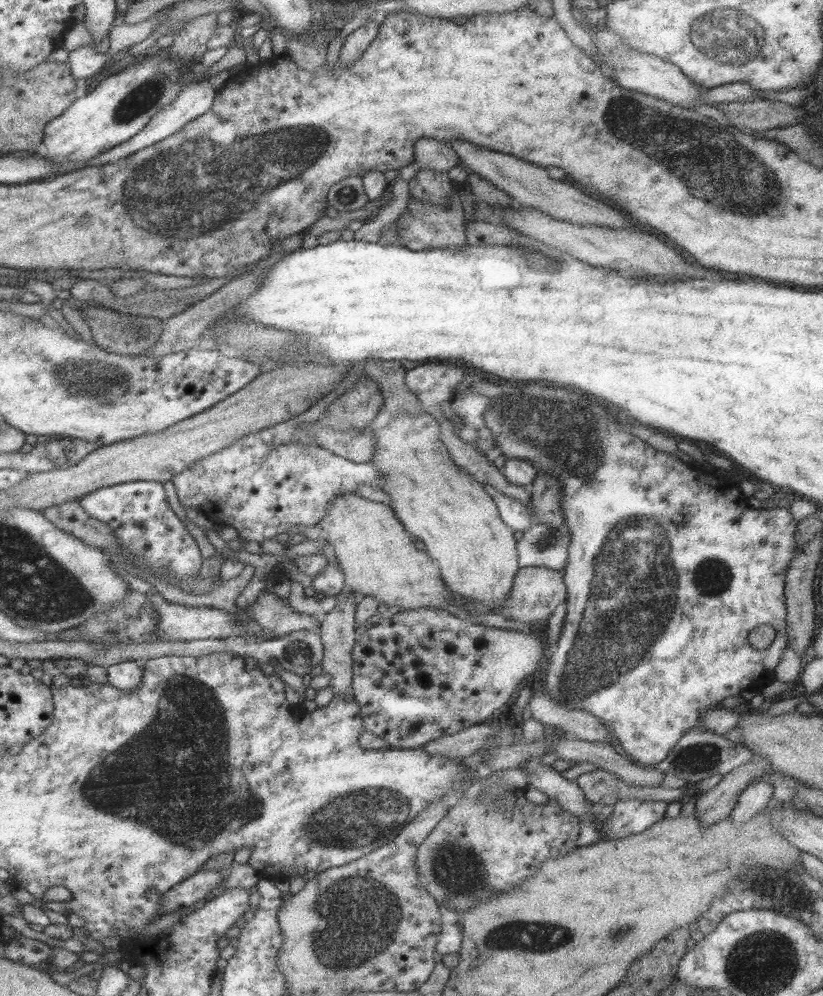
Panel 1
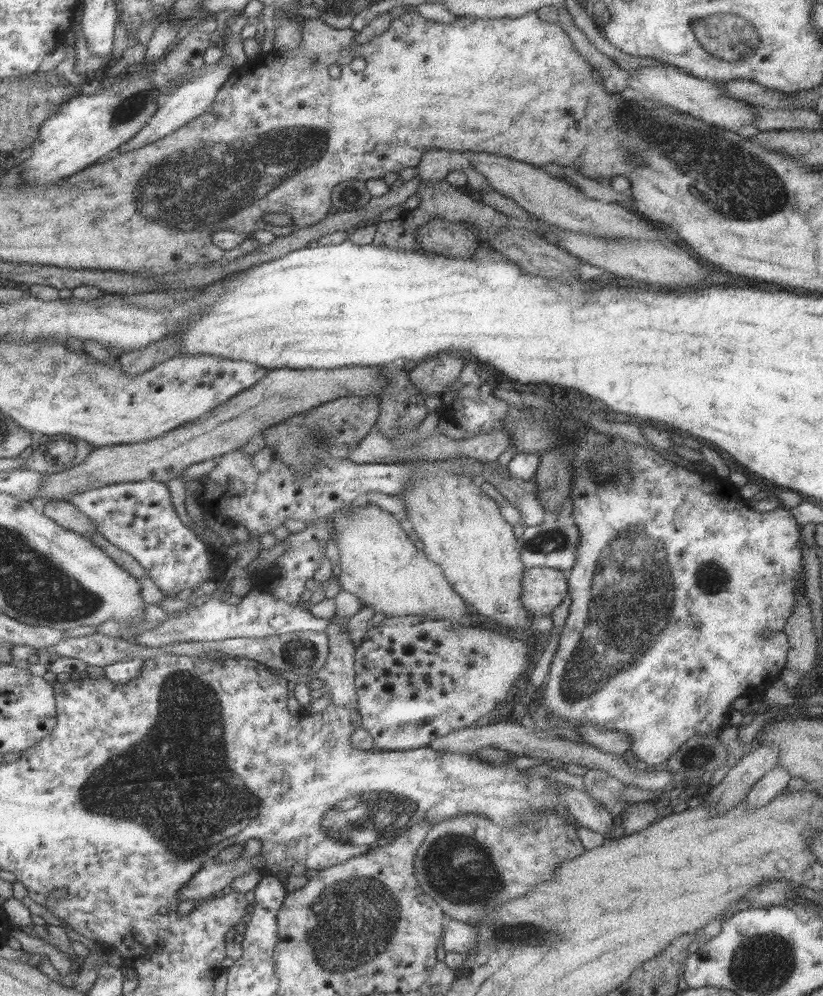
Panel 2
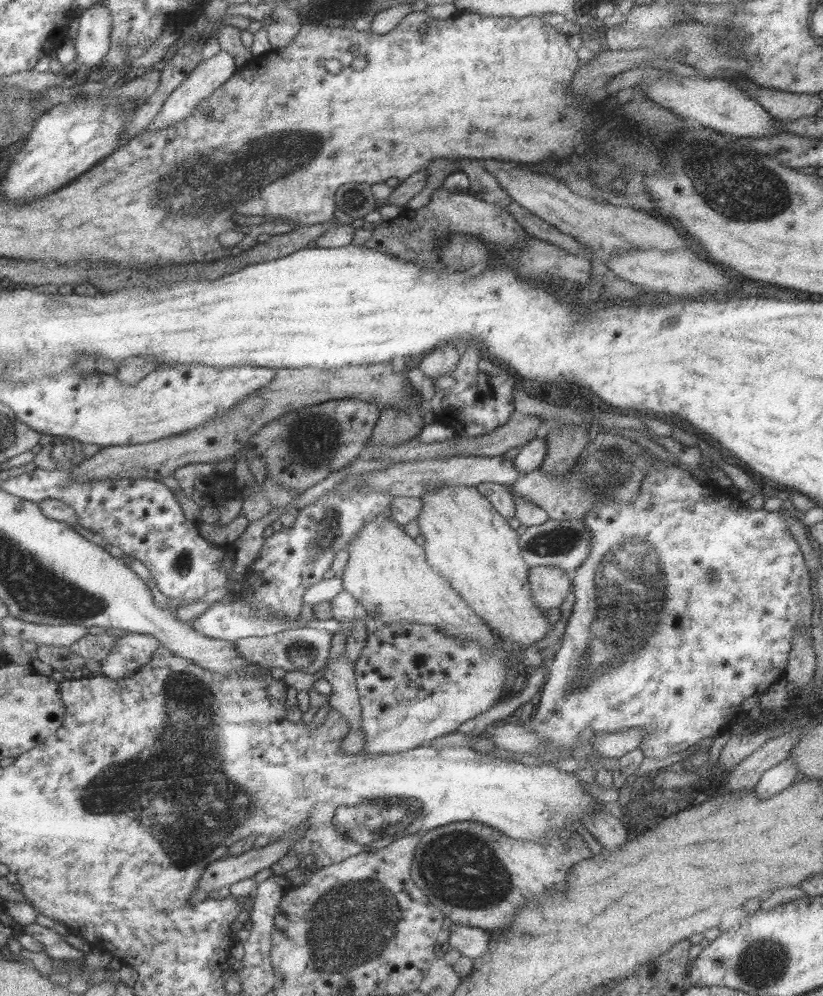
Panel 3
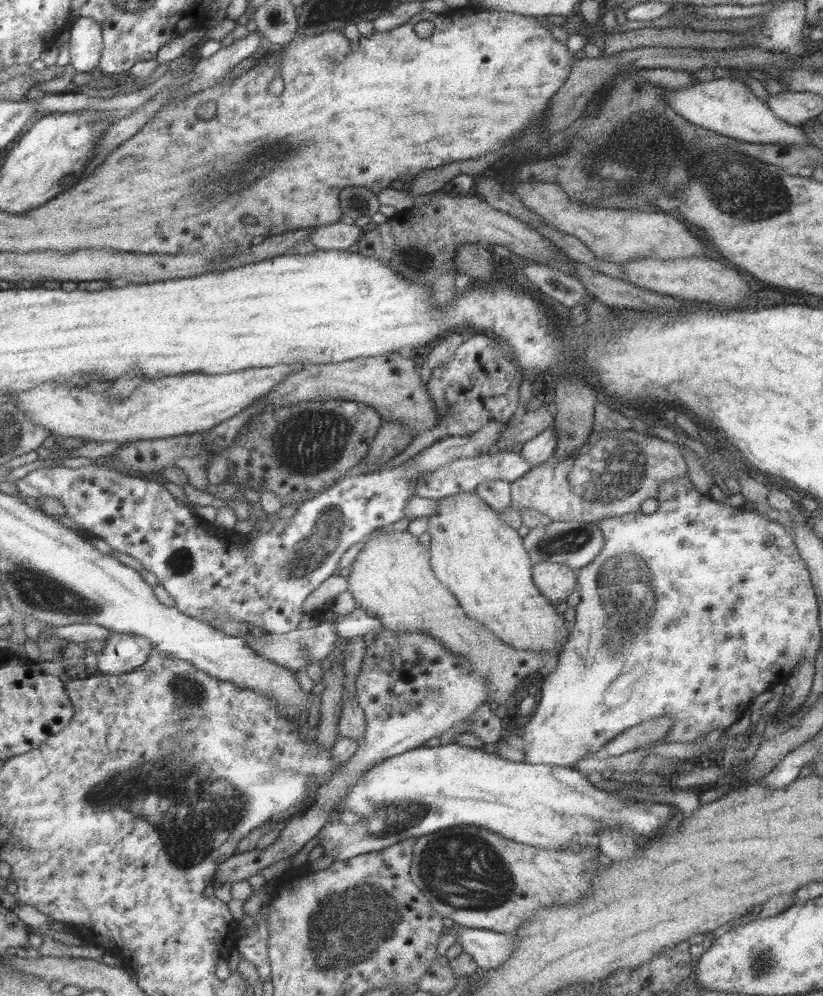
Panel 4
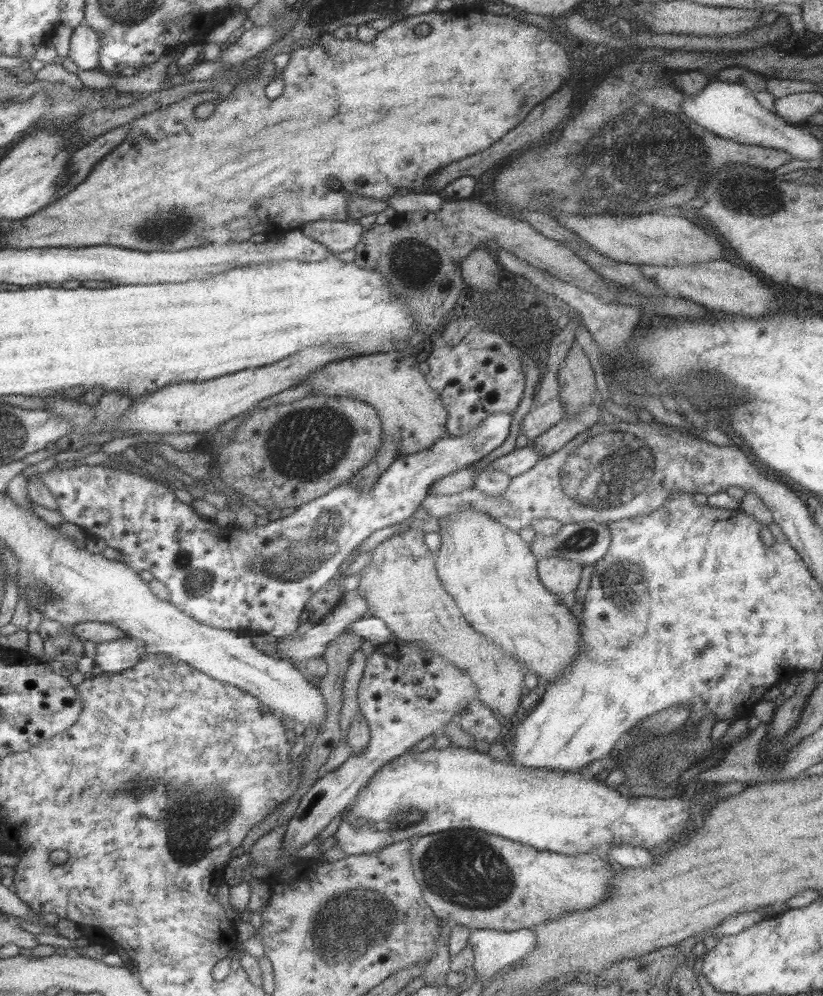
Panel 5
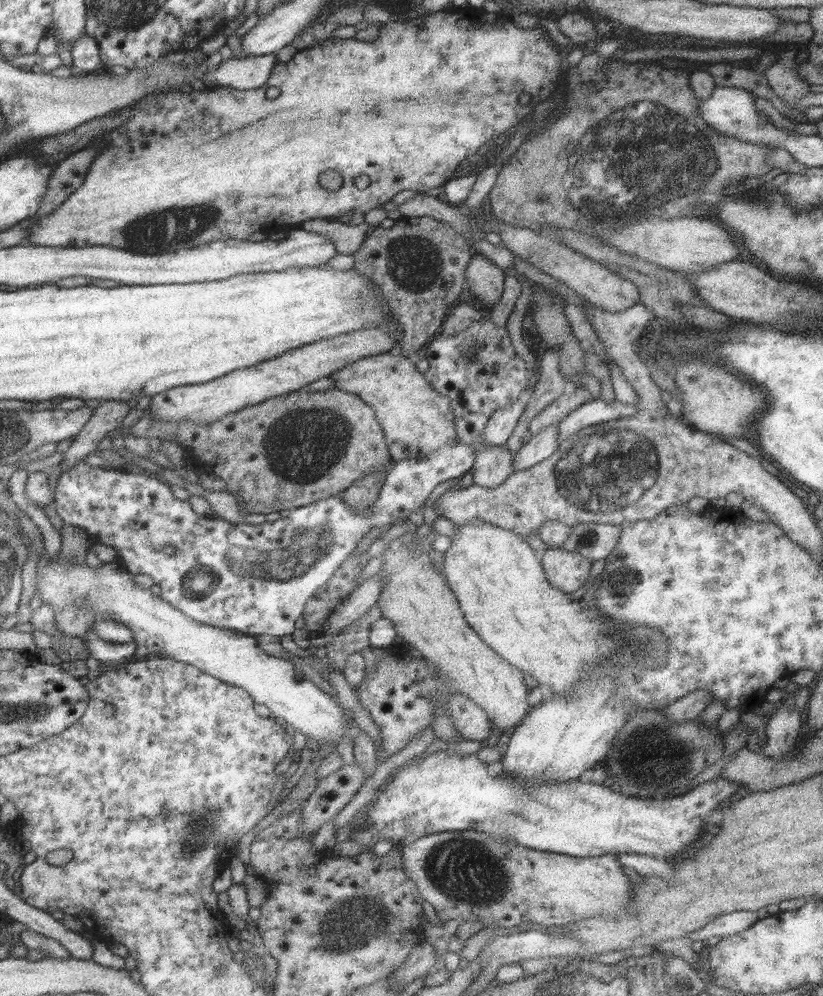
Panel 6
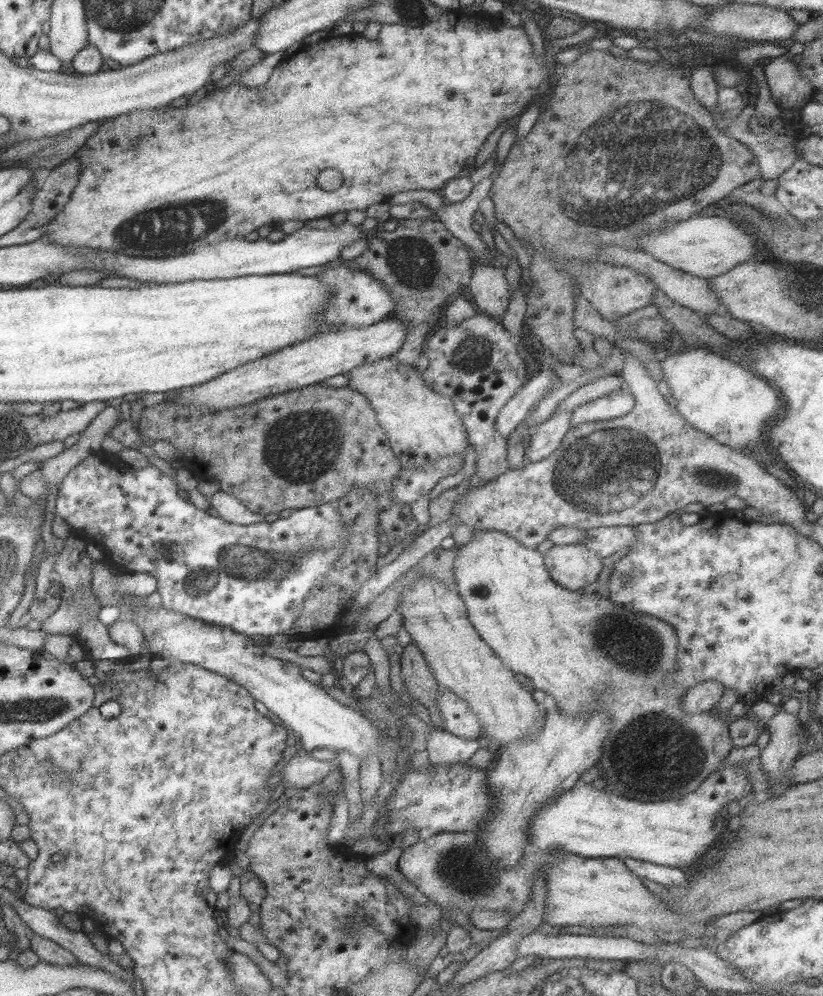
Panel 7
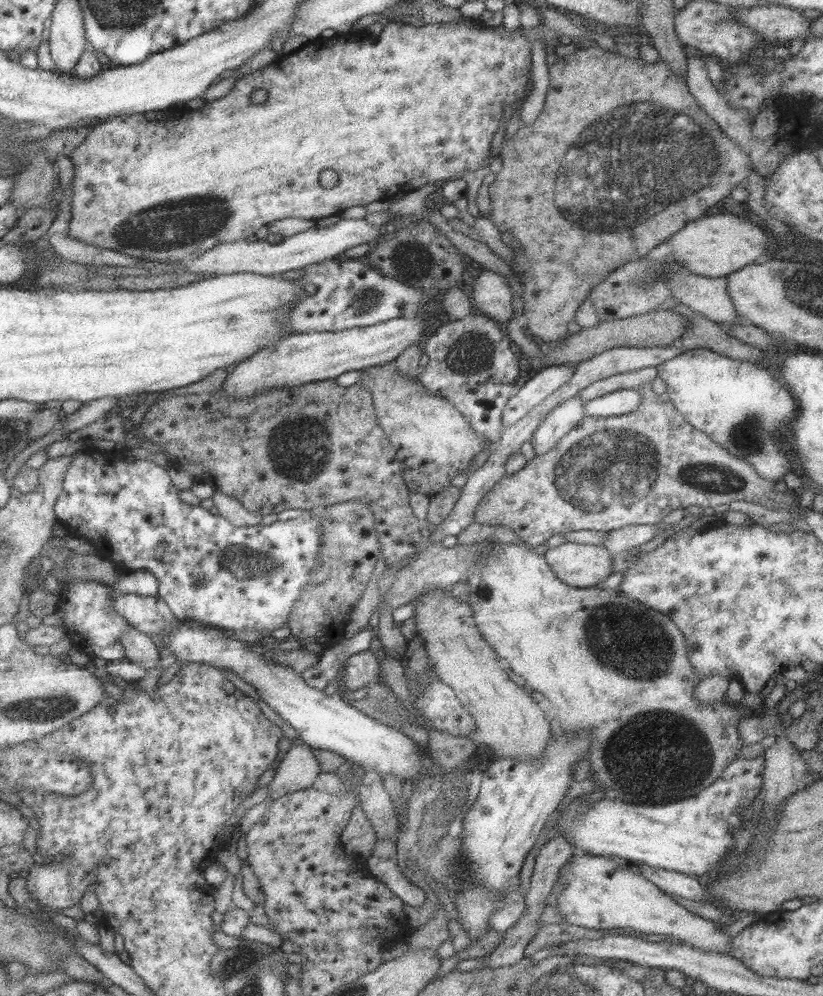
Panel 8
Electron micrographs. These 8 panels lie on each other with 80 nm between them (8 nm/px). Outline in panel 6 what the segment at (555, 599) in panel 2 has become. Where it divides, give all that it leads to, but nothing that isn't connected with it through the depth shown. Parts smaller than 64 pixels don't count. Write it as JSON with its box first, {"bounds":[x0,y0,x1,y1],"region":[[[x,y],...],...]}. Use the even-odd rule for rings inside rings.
{"bounds":[539,548,593,593],"region":[[[548,548],[539,554],[547,583],[563,593],[573,593],[587,581],[593,562],[559,548]]]}

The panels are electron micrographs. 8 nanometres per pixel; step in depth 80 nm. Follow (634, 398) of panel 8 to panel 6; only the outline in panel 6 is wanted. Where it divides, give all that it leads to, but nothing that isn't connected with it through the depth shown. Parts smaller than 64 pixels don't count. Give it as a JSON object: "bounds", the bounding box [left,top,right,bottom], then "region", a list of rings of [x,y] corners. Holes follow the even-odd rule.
{"bounds":[556,399,636,443],"region":[[[590,399],[581,403],[575,410],[567,413],[556,426],[556,443],[565,442],[570,436],[573,436],[578,430],[587,426],[596,425],[600,422],[629,417],[636,414],[636,405],[622,404],[613,401],[606,404],[597,399]]]}

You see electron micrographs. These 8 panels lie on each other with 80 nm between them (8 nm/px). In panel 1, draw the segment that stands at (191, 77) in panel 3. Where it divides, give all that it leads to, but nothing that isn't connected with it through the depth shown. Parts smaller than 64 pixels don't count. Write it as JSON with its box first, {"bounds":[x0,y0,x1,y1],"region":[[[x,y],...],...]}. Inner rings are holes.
{"bounds":[76,80,217,169],"region":[[[209,80],[204,82],[195,82],[181,89],[181,92],[177,95],[177,98],[167,104],[163,109],[159,110],[141,130],[134,134],[131,138],[120,142],[110,149],[104,150],[99,154],[93,156],[92,159],[84,160],[83,162],[76,164],[76,169],[85,168],[87,166],[97,166],[107,164],[109,162],[115,162],[120,158],[125,158],[129,154],[133,154],[136,150],[141,150],[146,146],[153,145],[154,142],[159,142],[168,136],[171,136],[174,132],[177,132],[183,125],[192,122],[195,118],[201,116],[211,108],[213,97],[217,91],[212,88]]]}

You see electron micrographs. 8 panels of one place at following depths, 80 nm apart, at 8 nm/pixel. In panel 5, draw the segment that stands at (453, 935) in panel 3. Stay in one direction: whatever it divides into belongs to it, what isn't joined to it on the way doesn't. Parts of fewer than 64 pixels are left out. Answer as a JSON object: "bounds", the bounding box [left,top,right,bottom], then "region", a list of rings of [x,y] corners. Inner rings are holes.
{"bounds":[466,928,535,979],"region":[[[521,928],[509,932],[499,932],[495,929],[470,929],[466,946],[470,946],[472,950],[474,958],[472,967],[476,977],[486,979],[503,972],[511,962],[519,961],[534,947],[535,937],[531,928]]]}

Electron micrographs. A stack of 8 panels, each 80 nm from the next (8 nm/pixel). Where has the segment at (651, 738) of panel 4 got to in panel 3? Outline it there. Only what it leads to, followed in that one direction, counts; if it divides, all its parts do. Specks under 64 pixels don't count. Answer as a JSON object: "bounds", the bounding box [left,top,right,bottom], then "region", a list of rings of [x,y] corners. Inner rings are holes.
{"bounds":[590,728,646,759],"region":[[[629,728],[607,734],[598,734],[590,742],[591,750],[603,757],[619,759],[625,753],[638,748],[646,732],[642,728]]]}

